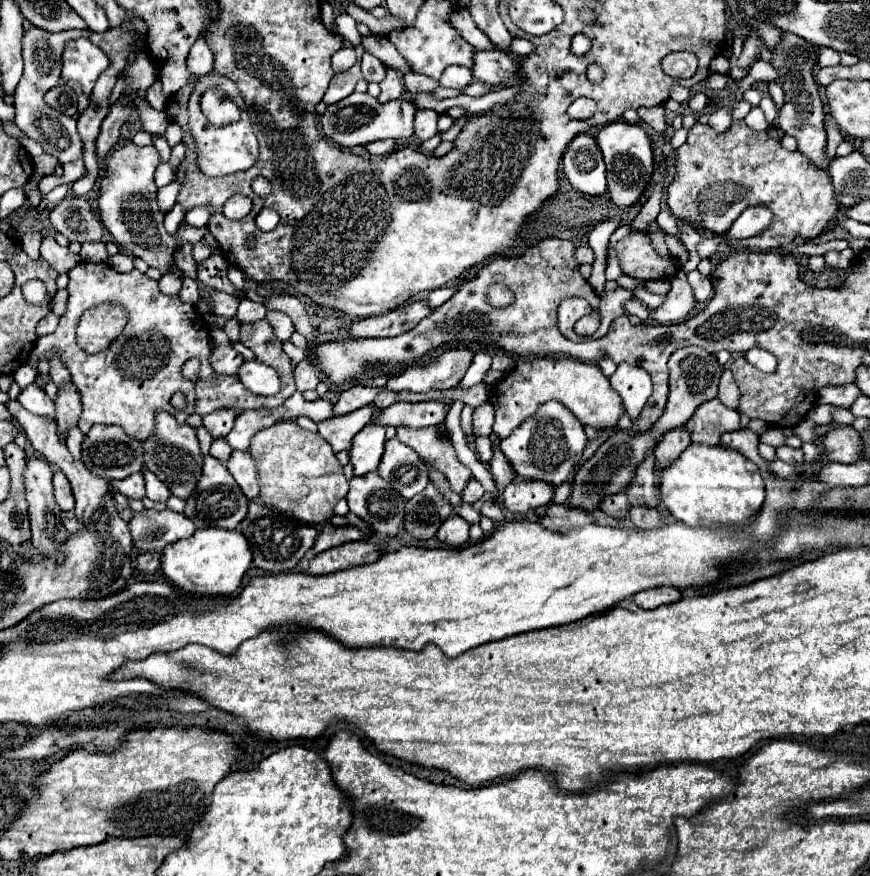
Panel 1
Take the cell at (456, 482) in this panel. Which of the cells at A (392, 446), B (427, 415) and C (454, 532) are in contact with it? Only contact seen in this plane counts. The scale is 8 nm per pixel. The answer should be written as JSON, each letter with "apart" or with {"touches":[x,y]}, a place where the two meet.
{"A":{"touches":[413,450]},"B":{"touches":[427,426]},"C":"apart"}

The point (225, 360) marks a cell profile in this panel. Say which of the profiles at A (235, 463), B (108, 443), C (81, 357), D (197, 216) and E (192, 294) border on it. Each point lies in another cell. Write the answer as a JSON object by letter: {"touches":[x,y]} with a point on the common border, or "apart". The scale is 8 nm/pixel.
{"A":"apart","B":"apart","C":{"touches":[210,352]},"D":"apart","E":"apart"}

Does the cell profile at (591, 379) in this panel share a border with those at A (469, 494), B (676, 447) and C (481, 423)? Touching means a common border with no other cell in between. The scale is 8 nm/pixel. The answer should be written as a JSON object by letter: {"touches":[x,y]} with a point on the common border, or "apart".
{"A":"apart","B":"apart","C":{"touches":[494,413]}}

